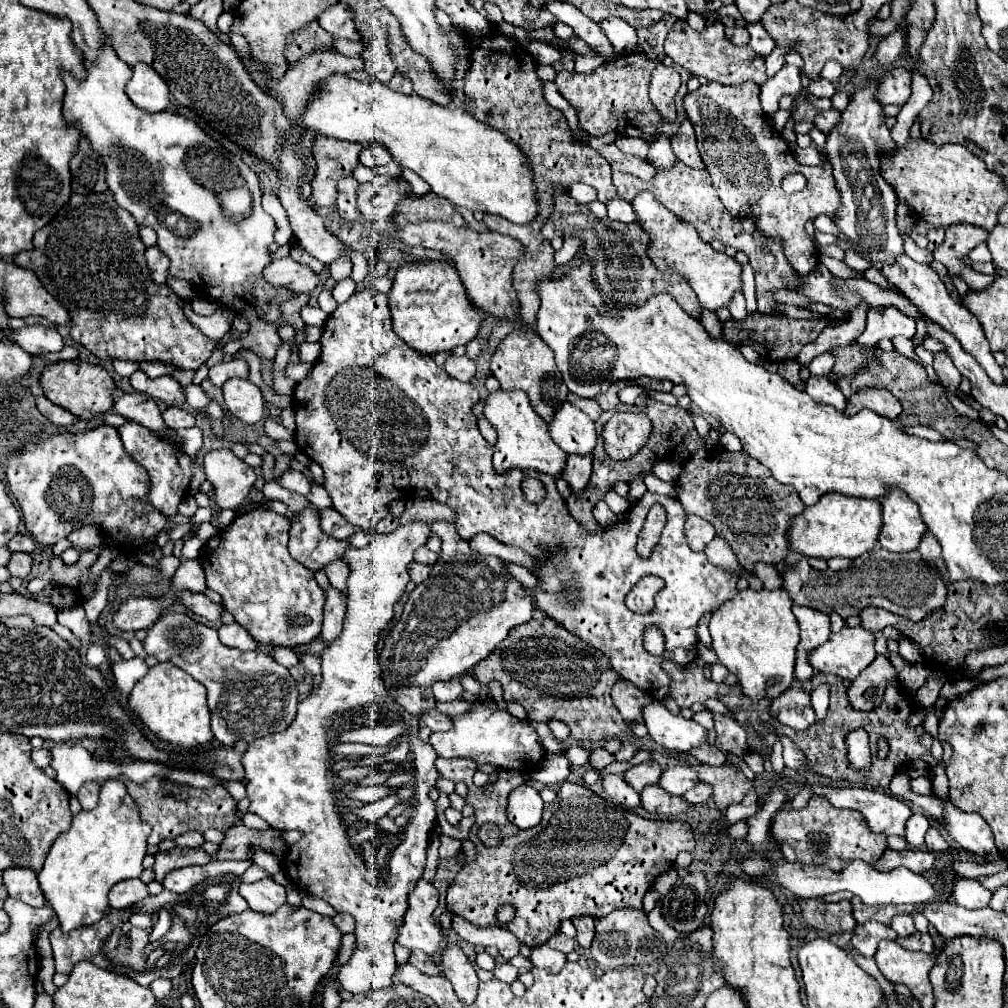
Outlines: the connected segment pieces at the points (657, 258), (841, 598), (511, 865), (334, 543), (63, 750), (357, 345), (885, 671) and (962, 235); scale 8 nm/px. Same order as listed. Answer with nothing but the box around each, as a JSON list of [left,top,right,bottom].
[[634,192,742,310],[784,548,946,622],[436,758,696,948],[288,508,350,570],[50,744,122,794],[292,286,740,692],[848,656,896,712],[934,224,988,276]]

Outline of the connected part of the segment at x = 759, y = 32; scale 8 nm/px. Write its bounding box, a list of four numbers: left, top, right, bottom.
[746,22,776,56]

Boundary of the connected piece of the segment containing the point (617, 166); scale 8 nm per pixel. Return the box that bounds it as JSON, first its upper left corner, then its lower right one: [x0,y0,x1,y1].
[600,144,656,180]

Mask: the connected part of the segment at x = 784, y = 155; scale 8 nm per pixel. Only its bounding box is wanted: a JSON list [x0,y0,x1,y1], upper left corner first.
[684,82,840,276]

